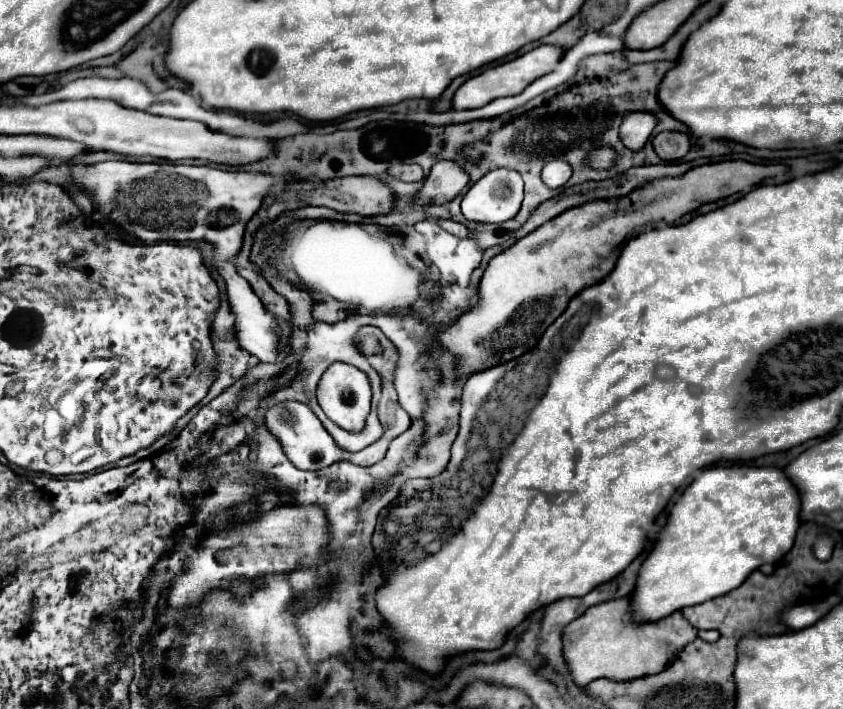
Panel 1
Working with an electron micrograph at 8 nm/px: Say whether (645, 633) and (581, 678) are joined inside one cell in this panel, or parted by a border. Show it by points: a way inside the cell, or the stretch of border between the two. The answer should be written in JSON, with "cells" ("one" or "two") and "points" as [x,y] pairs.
{"cells":"one","points":[[615,656]]}

